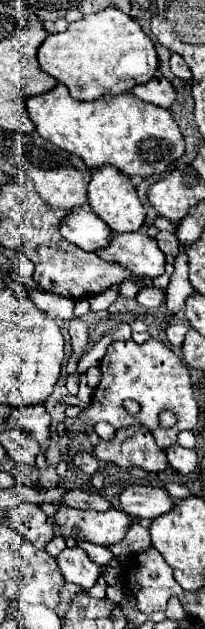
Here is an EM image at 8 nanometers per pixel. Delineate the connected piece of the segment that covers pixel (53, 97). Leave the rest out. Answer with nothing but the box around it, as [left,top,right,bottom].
[27,84,185,178]

